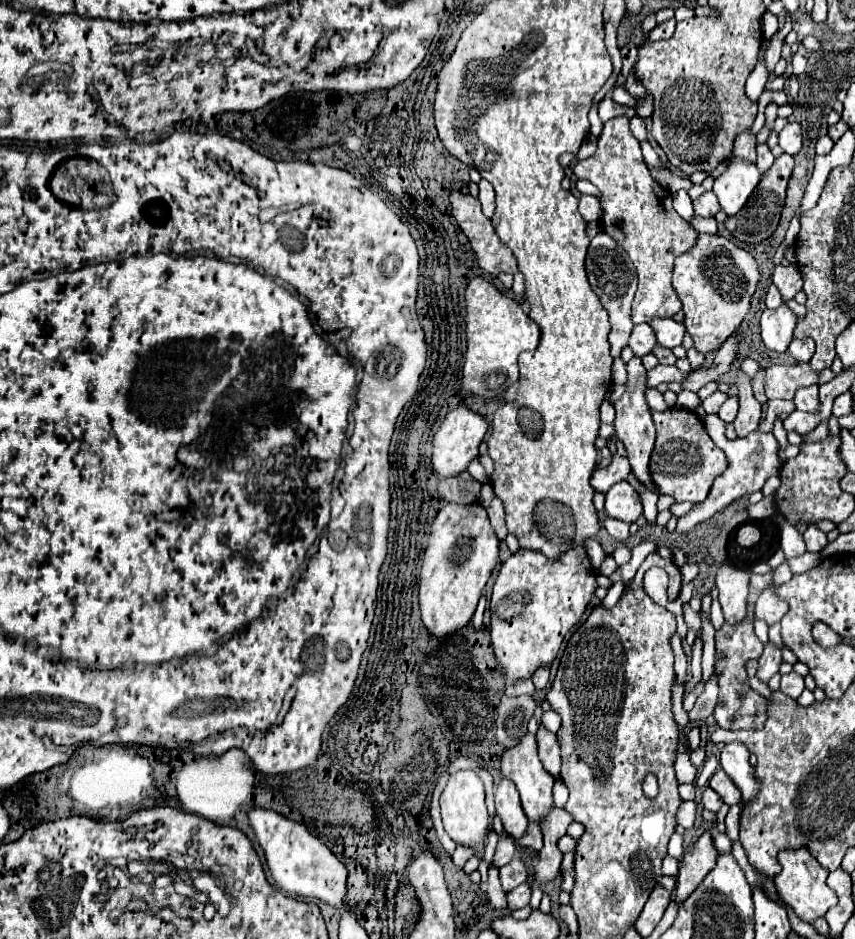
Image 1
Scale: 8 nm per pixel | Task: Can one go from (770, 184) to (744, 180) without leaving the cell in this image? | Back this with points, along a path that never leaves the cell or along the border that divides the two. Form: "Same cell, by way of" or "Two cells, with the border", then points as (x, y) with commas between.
Two cells, with the border (728, 217), (735, 216), (745, 207), (751, 195), (755, 192), (757, 185), (759, 185), (762, 174)

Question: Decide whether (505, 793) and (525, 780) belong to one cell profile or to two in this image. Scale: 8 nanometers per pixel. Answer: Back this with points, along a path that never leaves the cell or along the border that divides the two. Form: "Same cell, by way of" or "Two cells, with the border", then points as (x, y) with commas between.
Two cells, with the border (504, 776), (507, 779), (511, 779), (514, 786), (517, 786), (523, 811), (530, 822)

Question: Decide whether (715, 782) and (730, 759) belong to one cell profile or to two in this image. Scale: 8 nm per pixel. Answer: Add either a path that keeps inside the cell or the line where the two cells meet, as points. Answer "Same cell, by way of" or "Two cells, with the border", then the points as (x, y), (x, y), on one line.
Two cells, with the border (719, 767), (729, 775), (741, 792), (740, 804)

